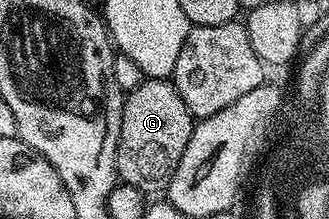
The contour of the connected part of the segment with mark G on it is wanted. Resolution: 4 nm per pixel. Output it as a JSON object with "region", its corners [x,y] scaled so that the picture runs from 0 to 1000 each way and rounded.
{"region":[[[444,356],[422,384],[422,402],[377,434],[368,475],[368,580],[356,662],[359,817],[383,849],[422,858],[447,895],[465,895],[474,868],[498,872],[544,731],[556,731],[556,694],[568,680],[568,639],[581,639],[590,571],[584,511],[568,493],[568,475],[556,475],[556,438],[544,438],[514,356]]]}

